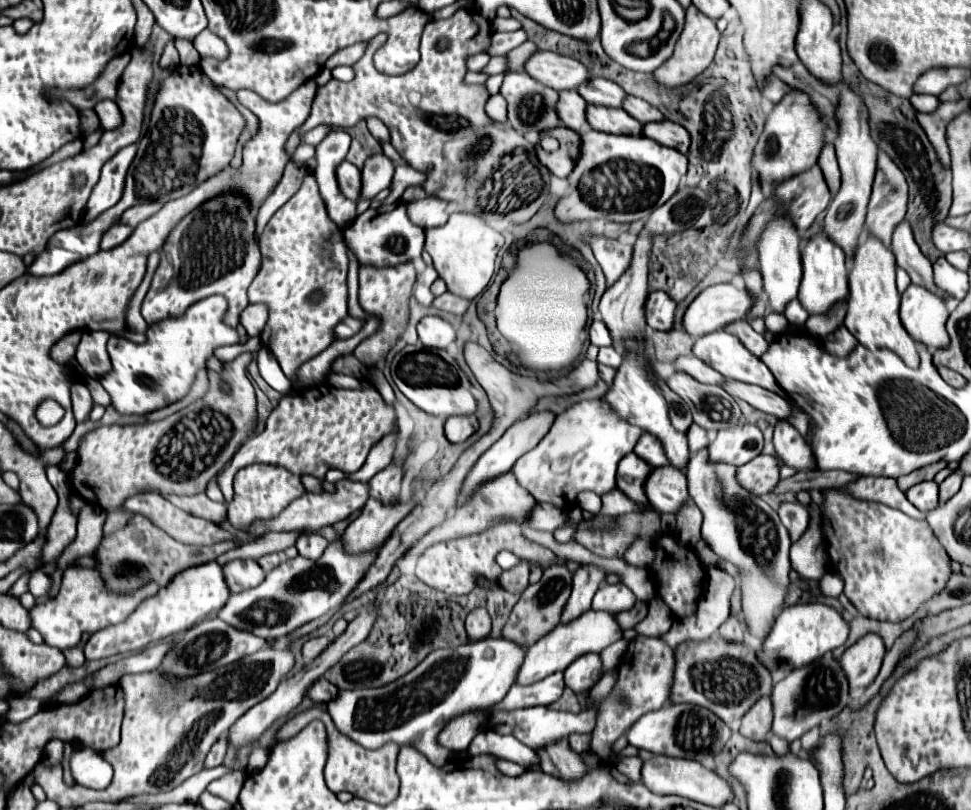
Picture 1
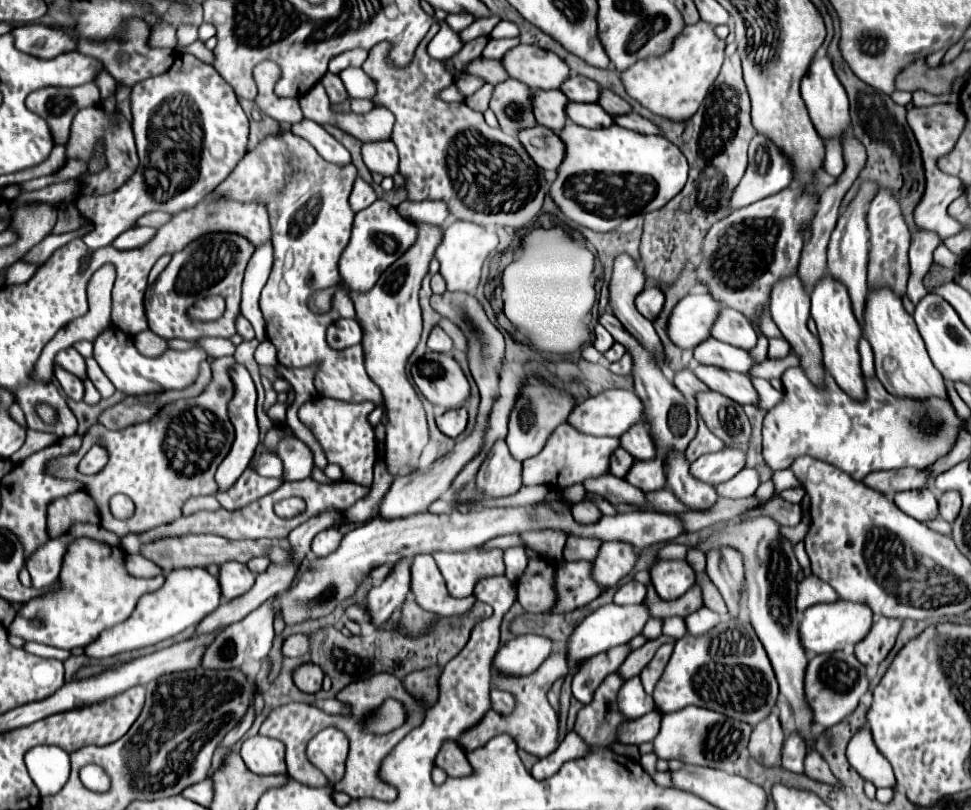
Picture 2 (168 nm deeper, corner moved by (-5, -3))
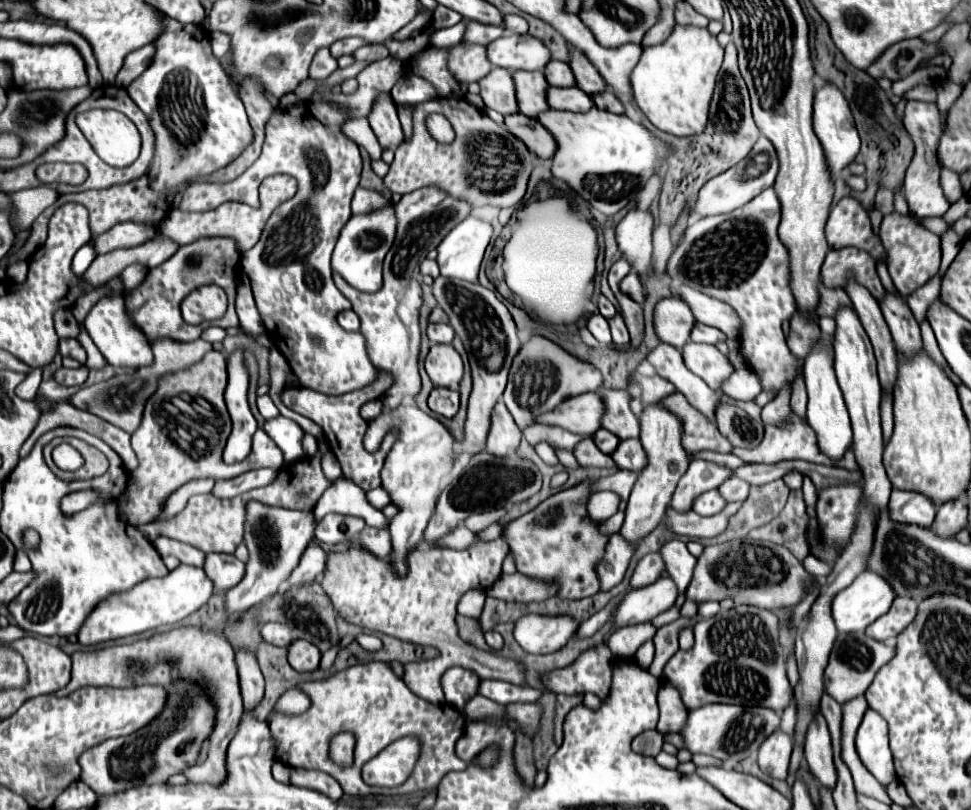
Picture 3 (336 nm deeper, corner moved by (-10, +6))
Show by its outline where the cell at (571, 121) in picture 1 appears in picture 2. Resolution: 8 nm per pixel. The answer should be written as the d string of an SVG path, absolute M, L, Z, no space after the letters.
M536 91L534 93L534 113L540 125L558 133L566 127L566 105L570 103L562 91Z

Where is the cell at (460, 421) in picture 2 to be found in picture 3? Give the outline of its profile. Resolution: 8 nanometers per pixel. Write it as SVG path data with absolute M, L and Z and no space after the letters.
M433 388L429 394L429 408L435 414L453 418L459 410L459 392L449 388Z

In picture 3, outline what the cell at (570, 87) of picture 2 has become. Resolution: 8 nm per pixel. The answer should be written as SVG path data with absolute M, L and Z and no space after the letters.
M549 60L547 68L543 68L543 74L547 76L547 84L549 86L575 86L575 78L571 74L571 68L559 60Z

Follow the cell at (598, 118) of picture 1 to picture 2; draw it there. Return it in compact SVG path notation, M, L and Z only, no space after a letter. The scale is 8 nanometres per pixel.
M568 103L566 113L576 125L582 127L602 129L614 125L614 117L606 113L598 103Z

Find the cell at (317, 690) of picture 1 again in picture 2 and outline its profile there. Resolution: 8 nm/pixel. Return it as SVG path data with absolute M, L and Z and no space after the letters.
M314 663L302 665L298 671L294 671L294 683L304 693L318 693L322 689L322 679L324 679L324 673Z

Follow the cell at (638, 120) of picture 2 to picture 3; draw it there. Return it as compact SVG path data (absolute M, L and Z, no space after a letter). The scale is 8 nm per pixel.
M605 90L605 92L599 92L599 94L591 96L591 102L599 110L607 110L607 112L613 112L613 114L623 114L625 112L625 106L615 98L615 94L611 90Z

